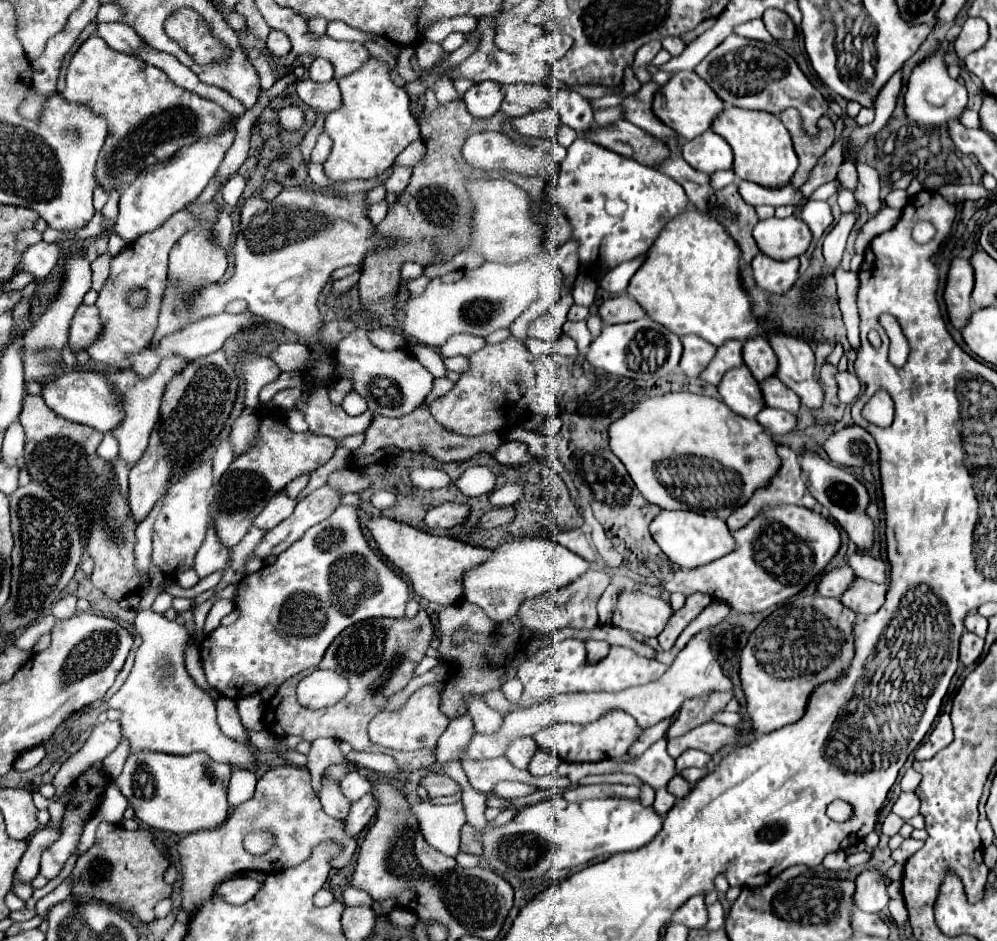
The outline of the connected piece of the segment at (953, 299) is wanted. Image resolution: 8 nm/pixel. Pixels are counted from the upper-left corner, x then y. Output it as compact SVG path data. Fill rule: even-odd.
M964 257L954 259L948 273L944 301L948 305L948 317L958 331L964 329L968 317L972 315L972 303L970 303L972 285L974 285L974 275L970 261Z

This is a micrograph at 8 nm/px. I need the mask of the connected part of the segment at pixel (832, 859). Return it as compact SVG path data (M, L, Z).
M832 851L824 857L824 867L830 871L846 871L848 863L846 863L846 853L844 851Z

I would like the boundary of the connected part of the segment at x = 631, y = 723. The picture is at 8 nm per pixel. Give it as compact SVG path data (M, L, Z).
M610 711L602 719L588 723L588 725L574 725L574 723L552 723L544 727L540 733L534 735L534 741L538 747L554 753L562 761L604 761L604 759L616 759L626 755L630 745L642 735L644 729L636 725L634 717L628 717L628 713L622 711Z

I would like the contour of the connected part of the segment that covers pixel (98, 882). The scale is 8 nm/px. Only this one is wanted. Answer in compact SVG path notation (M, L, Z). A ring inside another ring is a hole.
M102 821L96 833L96 845L78 859L72 871L72 895L76 895L80 901L102 899L110 905L122 901L134 909L142 923L150 923L156 919L154 905L172 895L172 885L166 885L164 881L168 867L170 861L160 849L156 849L152 837L146 831L128 831L122 825Z

